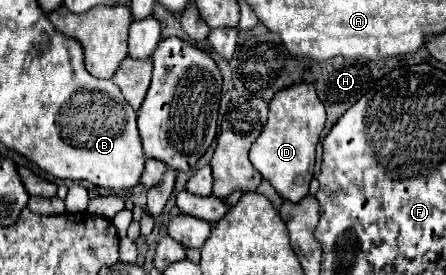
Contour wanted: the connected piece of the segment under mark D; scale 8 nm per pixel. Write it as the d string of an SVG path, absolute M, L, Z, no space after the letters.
M307 82L291 84L279 90L269 102L269 118L263 132L253 142L249 160L265 180L289 202L299 202L309 192L309 180L315 168L315 146L325 126L325 108L315 86Z

